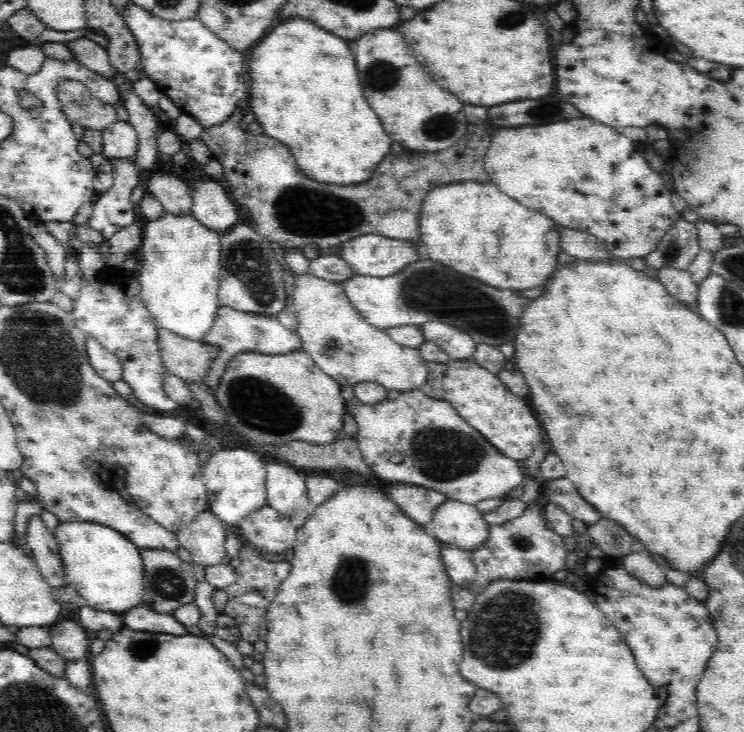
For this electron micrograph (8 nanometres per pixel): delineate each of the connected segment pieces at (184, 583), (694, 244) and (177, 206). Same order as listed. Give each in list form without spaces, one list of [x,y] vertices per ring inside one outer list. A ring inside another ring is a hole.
[[[141,549],[141,557],[144,565],[144,605],[159,613],[171,613],[179,605],[194,602],[198,581],[194,577],[190,563],[180,559],[172,551],[160,549]]]
[[[678,218],[677,222],[660,239],[656,250],[647,253],[646,267],[662,270],[676,268],[687,270],[700,252],[699,238],[695,224]]]
[[[154,173],[148,182],[151,195],[161,202],[166,213],[176,216],[192,215],[191,188],[177,176]]]

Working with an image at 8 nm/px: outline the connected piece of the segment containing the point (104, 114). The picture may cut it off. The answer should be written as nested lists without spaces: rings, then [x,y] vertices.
[[[62,80],[58,82],[56,91],[67,118],[85,129],[102,131],[118,120],[116,106],[94,97],[81,82]]]

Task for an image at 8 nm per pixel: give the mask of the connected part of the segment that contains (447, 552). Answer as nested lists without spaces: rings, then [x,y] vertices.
[[[442,544],[441,557],[452,584],[468,588],[477,574],[472,550]]]

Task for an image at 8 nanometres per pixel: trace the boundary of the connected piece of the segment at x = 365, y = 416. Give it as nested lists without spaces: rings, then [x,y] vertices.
[[[341,385],[341,395],[349,405],[347,410],[353,414],[358,424],[355,439],[362,451],[364,462],[374,472],[375,479],[382,484],[415,484],[441,492],[450,500],[475,505],[487,498],[504,497],[523,481],[519,461],[502,454],[443,398],[436,399],[416,389],[402,392],[393,400],[386,398],[376,404],[364,404],[355,397],[353,387],[348,385]]]

